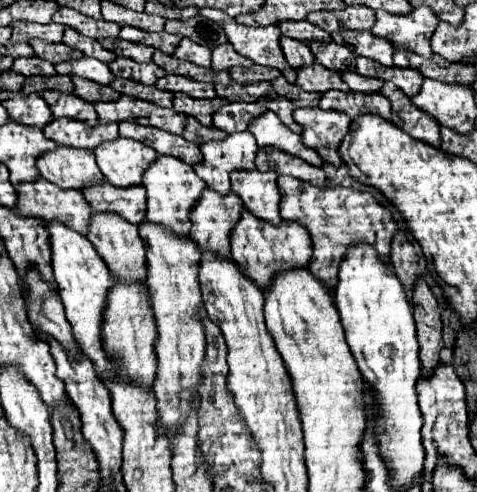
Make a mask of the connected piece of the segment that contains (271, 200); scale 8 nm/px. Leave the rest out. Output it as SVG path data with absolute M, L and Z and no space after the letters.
M232 171L232 193L236 193L244 209L250 213L256 213L258 219L268 221L272 225L280 225L280 191L276 185L276 173L274 171Z

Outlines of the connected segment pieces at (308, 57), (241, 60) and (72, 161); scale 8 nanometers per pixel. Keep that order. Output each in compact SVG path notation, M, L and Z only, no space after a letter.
M282 37L280 39L280 47L282 47L284 55L286 55L286 61L292 65L292 69L300 69L304 65L312 65L314 63L312 51L308 49L308 43L304 43L304 41Z
M230 43L218 45L212 49L212 69L214 71L228 71L232 67L250 67L252 61L238 55Z
M58 147L52 153L44 153L36 161L40 169L40 177L60 185L60 189L84 189L88 185L98 185L104 181L100 173L94 153L84 149Z

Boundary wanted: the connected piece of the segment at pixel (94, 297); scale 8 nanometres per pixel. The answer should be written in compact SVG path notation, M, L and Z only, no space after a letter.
M56 221L48 225L48 231L52 247L52 269L60 299L64 301L64 313L68 313L68 323L74 329L72 333L76 333L76 341L80 341L80 349L84 349L84 355L90 357L96 371L104 373L104 369L112 369L112 365L108 365L108 357L104 357L104 349L100 349L100 317L104 317L104 293L112 289L112 275L108 273L108 267L88 237Z

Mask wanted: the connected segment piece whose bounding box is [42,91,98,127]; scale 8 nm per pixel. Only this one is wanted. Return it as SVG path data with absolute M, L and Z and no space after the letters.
M44 91L42 97L44 97L44 101L48 101L54 119L56 117L68 117L74 121L84 121L92 127L98 125L98 115L96 115L92 103L82 101L76 95L60 93L60 91Z

